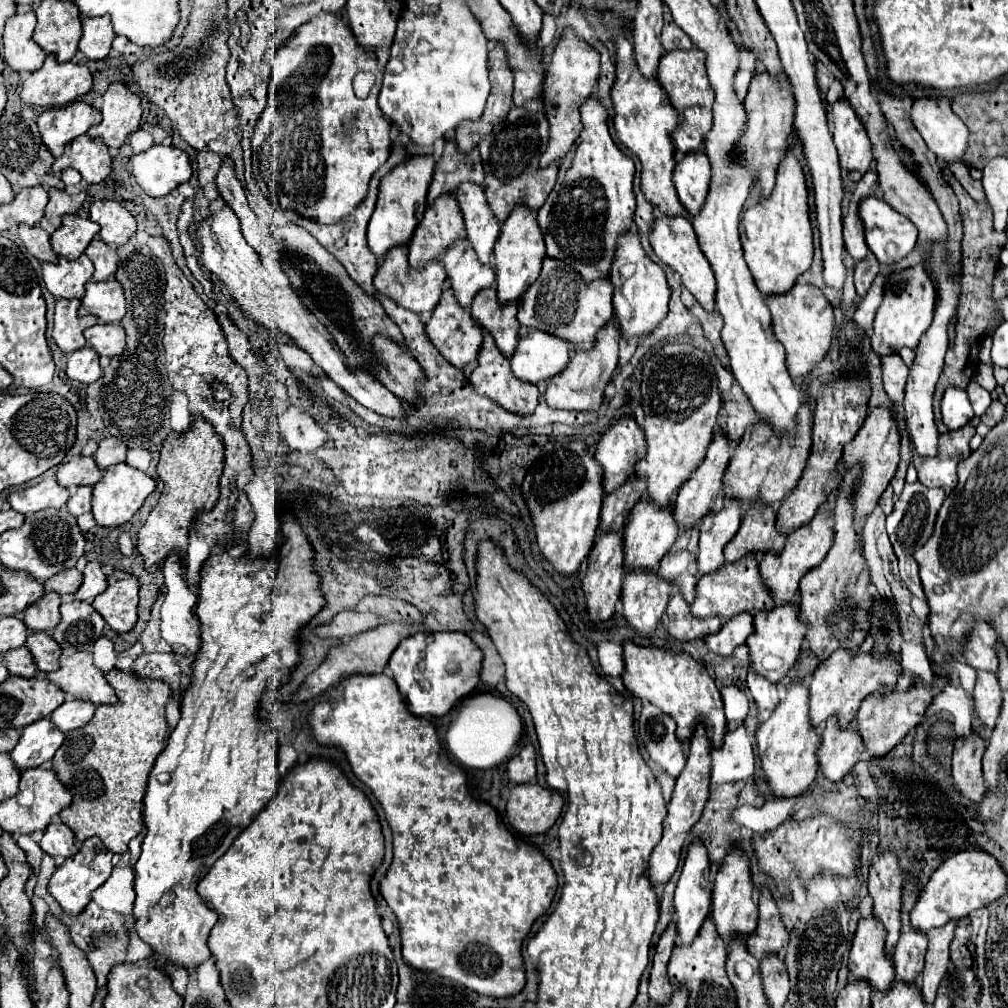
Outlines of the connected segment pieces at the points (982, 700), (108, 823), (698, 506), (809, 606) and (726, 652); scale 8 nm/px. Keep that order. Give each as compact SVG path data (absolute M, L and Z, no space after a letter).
M978 671L976 689L974 689L974 707L978 711L980 721L990 731L996 727L996 719L1000 717L1000 703L1002 703L1002 691L996 675Z
M112 669L106 673L108 683L112 685L114 693L118 695L118 703L114 705L98 705L94 717L88 725L66 733L60 751L56 751L52 759L52 769L64 787L72 793L72 803L60 811L62 823L66 823L78 841L86 841L94 835L102 839L102 843L112 853L124 853L128 849L128 841L136 837L142 829L142 797L148 785L148 775L152 771L152 763L164 749L164 741L168 735L166 725L166 703L170 699L170 685L162 679L154 677L140 677L134 671Z
M716 433L712 443L708 445L706 457L702 459L698 471L680 487L680 491L674 499L674 519L682 531L690 531L704 519L704 515L708 515L710 511L720 511L724 507L726 495L724 495L724 487L722 487L722 475L724 475L728 461L730 461L728 439L722 433Z
M846 475L844 489L834 509L834 543L826 559L808 571L800 581L800 621L806 623L806 645L818 659L828 659L836 649L848 649L856 653L868 635L868 607L872 605L870 595L870 573L858 553L858 535L852 525L854 509L850 503L850 481L854 475Z
M736 615L736 619L726 621L716 635L708 635L704 641L712 653L720 657L730 657L738 645L744 645L752 631L752 615Z

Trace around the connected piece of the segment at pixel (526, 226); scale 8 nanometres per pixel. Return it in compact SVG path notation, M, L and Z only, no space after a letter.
M524 205L516 207L516 211L512 211L512 215L502 223L502 231L494 247L496 291L498 291L498 301L502 305L518 301L520 295L532 285L532 281L538 279L544 257L546 257L546 247L536 223L536 215Z

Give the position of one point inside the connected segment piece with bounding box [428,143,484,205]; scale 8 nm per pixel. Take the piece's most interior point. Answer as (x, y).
(453, 168)

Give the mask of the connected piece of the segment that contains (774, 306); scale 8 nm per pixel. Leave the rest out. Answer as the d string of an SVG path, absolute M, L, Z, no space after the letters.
M798 281L792 291L786 295L772 295L766 299L766 303L772 313L774 335L786 349L786 367L790 371L790 377L806 377L826 357L832 345L836 321L830 301L816 285Z

